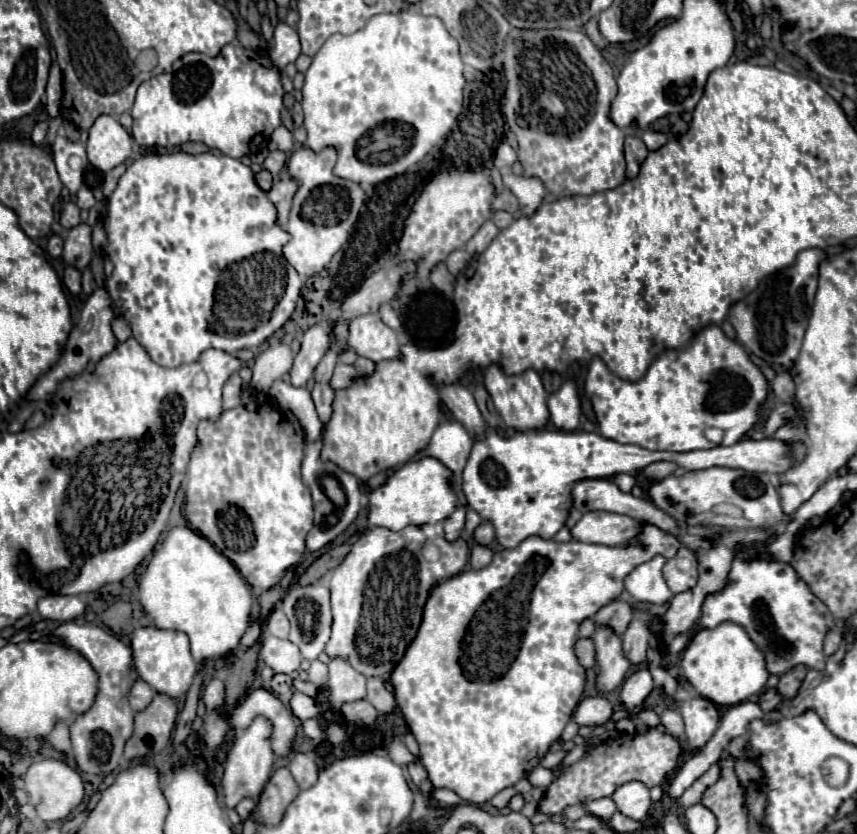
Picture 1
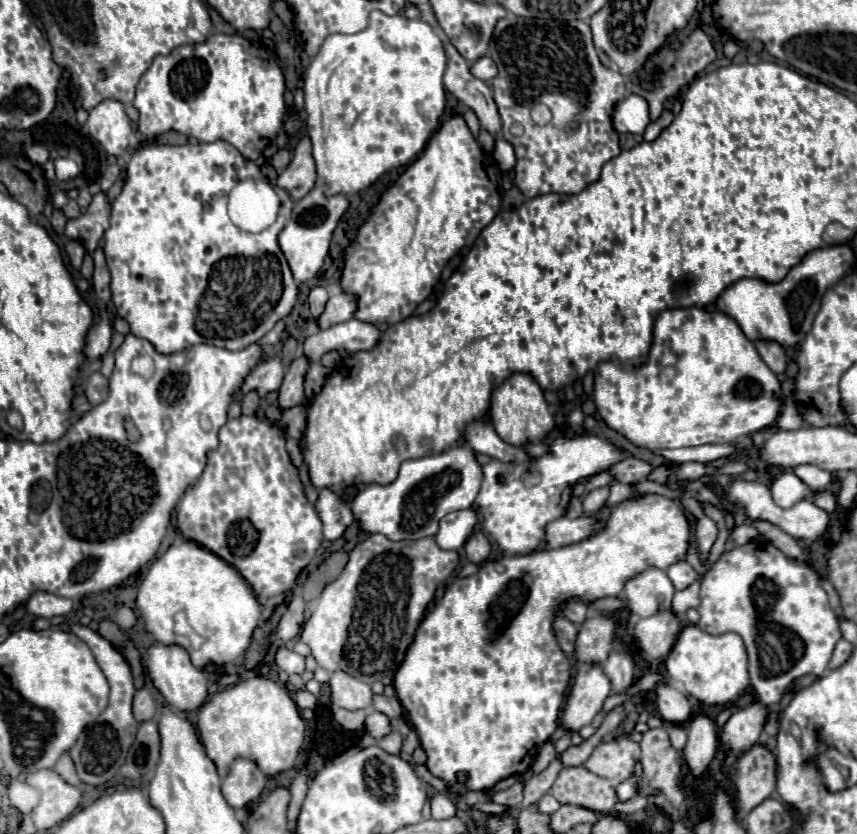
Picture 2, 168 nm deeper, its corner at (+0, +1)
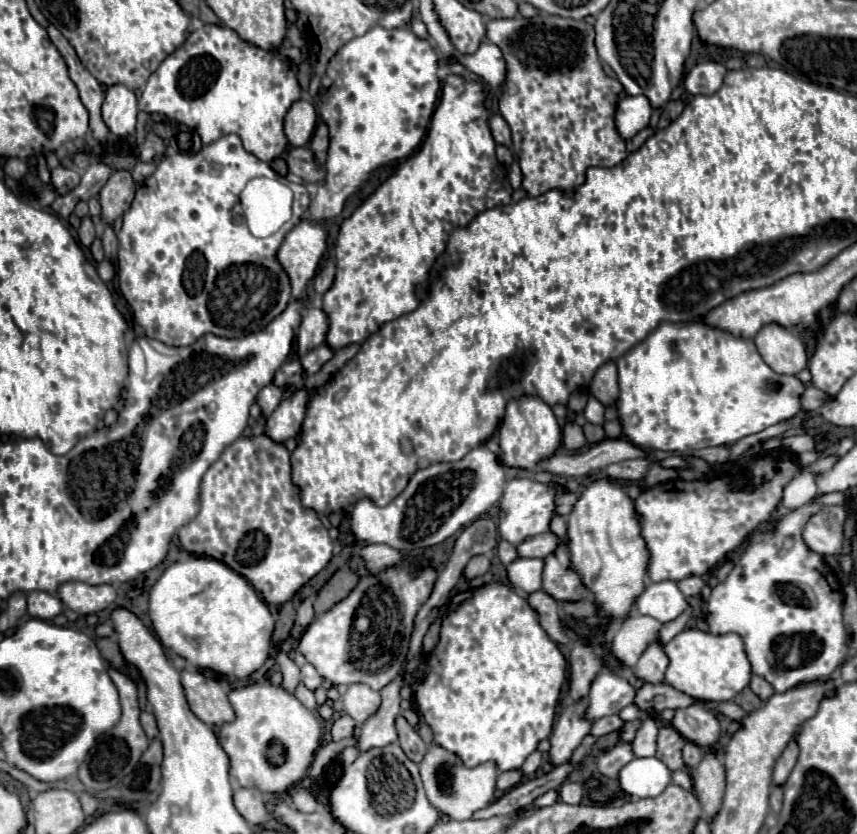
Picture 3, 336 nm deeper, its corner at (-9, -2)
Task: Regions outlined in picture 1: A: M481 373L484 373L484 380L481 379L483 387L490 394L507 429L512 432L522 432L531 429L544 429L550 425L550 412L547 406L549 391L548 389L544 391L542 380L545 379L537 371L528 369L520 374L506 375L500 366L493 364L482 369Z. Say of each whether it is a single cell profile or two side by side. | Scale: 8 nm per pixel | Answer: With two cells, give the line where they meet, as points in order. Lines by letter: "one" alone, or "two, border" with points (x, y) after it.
A: one

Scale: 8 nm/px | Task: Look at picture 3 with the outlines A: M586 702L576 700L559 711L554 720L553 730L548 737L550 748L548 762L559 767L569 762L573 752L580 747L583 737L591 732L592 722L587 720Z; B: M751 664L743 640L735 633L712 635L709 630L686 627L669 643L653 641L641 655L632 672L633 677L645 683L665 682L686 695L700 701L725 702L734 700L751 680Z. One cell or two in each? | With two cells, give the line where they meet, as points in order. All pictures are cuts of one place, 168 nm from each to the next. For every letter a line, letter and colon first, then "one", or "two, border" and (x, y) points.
A: one
B: two, border (664, 644), (662, 650), (668, 660), (664, 670), (664, 681)

